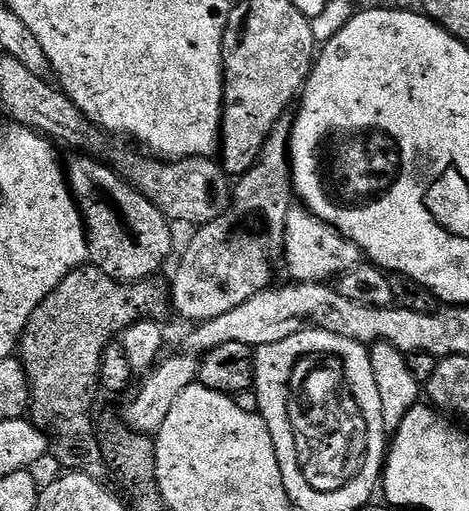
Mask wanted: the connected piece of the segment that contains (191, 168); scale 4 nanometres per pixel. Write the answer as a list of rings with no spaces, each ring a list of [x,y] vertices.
[[[193,159],[190,162],[179,164],[140,164],[138,172],[133,173],[129,181],[137,186],[148,198],[154,199],[154,203],[160,208],[163,216],[170,219],[171,223],[194,222],[195,227],[206,225],[207,222],[215,222],[232,202],[232,182],[221,165],[209,159]]]

